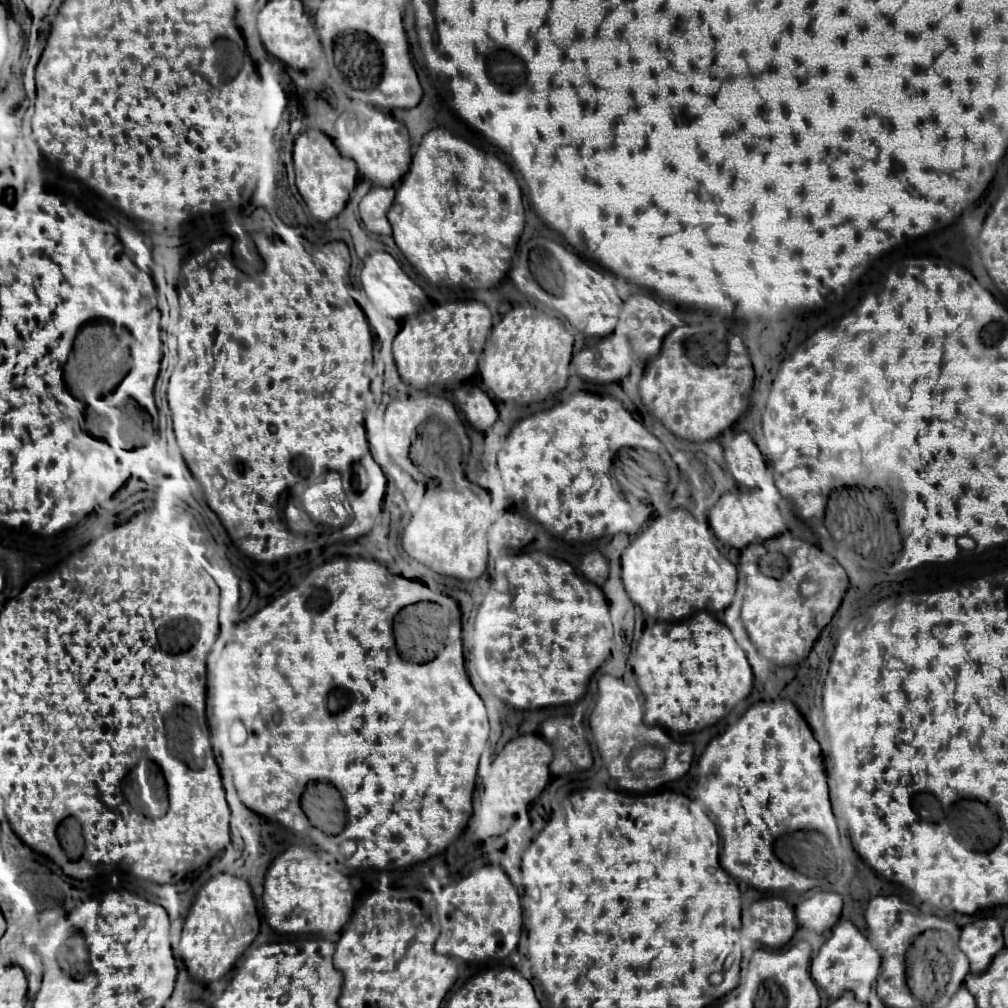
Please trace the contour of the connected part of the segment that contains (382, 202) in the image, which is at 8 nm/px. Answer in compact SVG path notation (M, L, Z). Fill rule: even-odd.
M373 187L359 203L361 221L371 233L391 235L391 225L387 221L387 211L395 199L395 189Z

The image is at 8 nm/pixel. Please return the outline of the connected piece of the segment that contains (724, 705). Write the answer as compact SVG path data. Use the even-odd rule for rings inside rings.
M701 611L685 621L663 623L640 629L639 619L635 621L634 636L628 664L636 675L636 686L645 693L645 723L659 725L682 733L698 732L715 725L723 719L737 703L743 701L753 687L753 671L747 663L747 655L739 646L731 631L719 623L713 615Z

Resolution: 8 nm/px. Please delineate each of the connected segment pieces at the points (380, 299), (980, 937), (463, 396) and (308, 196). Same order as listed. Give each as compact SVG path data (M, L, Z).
M377 251L373 255L369 255L363 263L363 271L361 271L361 283L363 283L363 289L369 297L369 301L379 309L383 311L385 315L391 315L391 317L405 317L405 315L411 315L411 313L417 313L419 307L425 303L425 293L419 285L415 285L405 273L403 269L399 267L399 263L385 251Z
M987 917L971 925L965 925L959 947L971 963L971 973L987 971L993 957L1005 947L999 921L993 917Z
M461 385L459 389L455 389L455 401L477 431L485 431L497 421L497 407L489 399L489 395L475 385Z
M307 129L293 143L293 165L297 175L297 189L307 203L311 215L317 221L329 221L337 217L349 201L351 191L357 183L357 163L341 157L333 141L319 129Z

